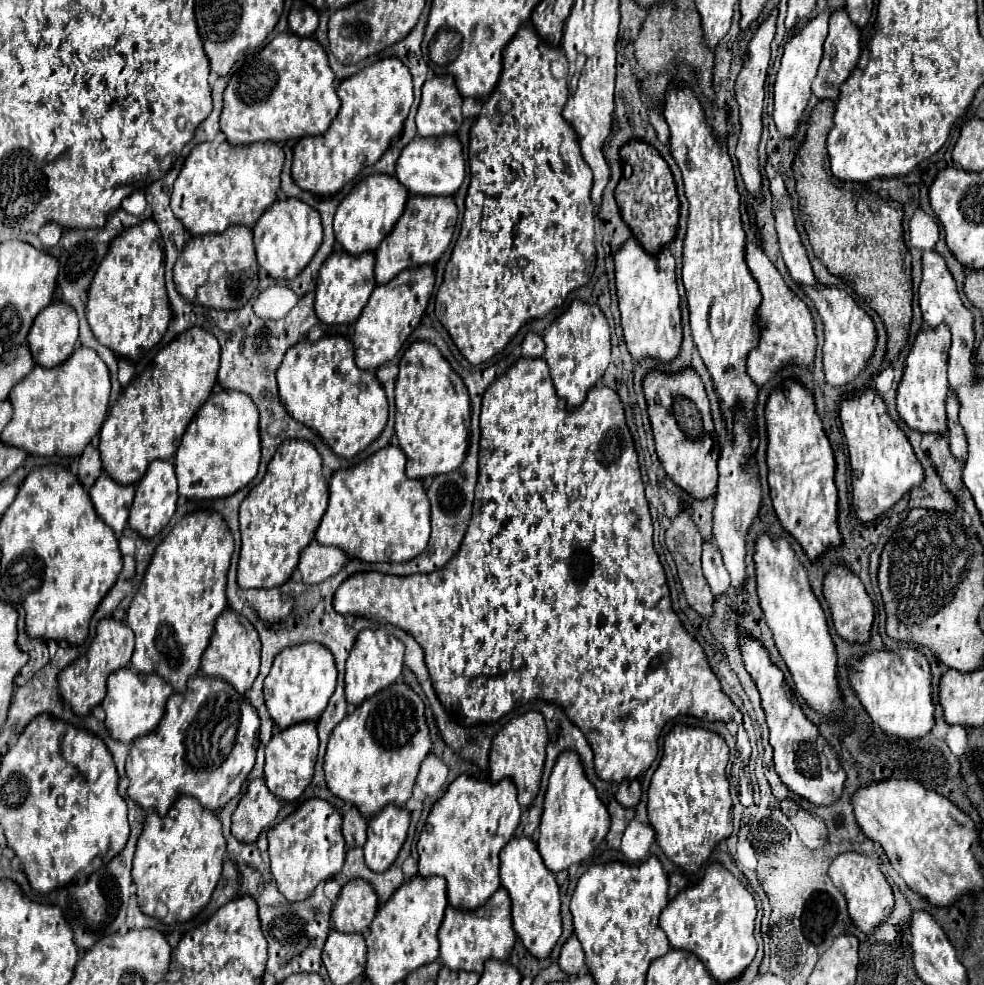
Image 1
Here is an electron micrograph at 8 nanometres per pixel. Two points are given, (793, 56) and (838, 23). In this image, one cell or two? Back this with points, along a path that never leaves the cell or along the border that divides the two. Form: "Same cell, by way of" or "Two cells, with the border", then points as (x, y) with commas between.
Two cells, with the border (812, 93), (812, 83), (817, 77), (824, 54), (824, 43), (828, 36), (828, 21), (831, 13)

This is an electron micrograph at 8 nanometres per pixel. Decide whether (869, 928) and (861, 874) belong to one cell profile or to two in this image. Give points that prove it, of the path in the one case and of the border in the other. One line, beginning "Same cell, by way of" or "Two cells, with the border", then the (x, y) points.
Same cell, by way of (870, 898)

